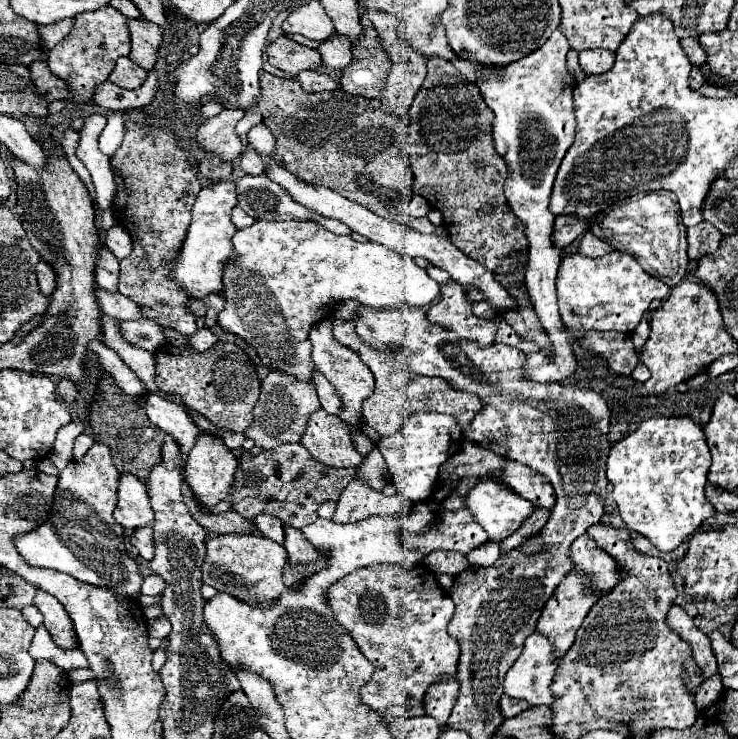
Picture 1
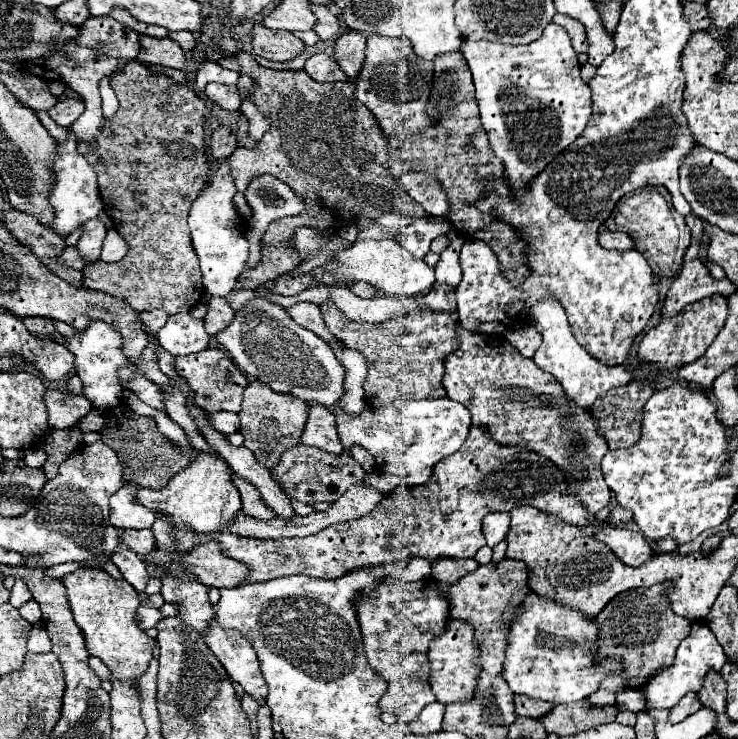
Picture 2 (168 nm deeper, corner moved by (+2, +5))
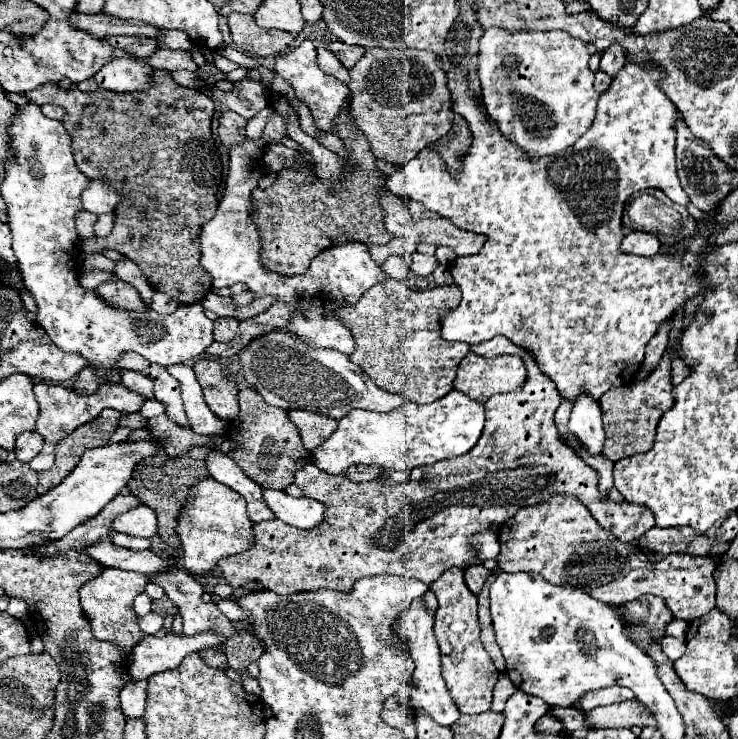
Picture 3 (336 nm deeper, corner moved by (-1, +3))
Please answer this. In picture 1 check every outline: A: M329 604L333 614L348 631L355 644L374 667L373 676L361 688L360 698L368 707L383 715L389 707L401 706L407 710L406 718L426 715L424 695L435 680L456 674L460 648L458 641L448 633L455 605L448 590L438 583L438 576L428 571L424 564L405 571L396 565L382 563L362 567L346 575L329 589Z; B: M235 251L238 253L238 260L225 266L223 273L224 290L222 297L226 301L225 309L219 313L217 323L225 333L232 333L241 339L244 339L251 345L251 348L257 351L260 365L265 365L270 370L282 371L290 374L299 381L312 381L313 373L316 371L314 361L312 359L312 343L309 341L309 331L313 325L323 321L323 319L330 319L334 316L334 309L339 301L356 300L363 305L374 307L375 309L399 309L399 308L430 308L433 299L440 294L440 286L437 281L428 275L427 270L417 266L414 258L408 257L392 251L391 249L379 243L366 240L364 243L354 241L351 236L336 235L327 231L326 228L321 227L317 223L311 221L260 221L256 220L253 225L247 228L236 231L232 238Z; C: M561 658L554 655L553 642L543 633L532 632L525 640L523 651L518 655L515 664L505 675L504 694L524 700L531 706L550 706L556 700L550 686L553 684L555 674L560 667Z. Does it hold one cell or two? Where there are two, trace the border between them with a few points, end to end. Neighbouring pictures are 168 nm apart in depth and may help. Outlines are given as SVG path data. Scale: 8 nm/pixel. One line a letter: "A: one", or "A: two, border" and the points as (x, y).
A: one
B: one
C: one

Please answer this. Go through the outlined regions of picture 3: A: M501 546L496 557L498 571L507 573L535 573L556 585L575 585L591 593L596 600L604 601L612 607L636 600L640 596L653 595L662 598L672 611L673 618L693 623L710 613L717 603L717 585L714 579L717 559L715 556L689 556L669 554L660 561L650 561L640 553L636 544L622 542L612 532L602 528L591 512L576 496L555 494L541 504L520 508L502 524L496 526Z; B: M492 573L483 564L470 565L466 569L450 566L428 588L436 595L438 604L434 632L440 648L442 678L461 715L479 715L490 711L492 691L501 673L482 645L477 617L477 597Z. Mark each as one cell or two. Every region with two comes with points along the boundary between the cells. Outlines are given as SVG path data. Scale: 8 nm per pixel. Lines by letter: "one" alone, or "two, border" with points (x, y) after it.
A: one
B: two, border (465, 569), (463, 571), (463, 580), (476, 597)

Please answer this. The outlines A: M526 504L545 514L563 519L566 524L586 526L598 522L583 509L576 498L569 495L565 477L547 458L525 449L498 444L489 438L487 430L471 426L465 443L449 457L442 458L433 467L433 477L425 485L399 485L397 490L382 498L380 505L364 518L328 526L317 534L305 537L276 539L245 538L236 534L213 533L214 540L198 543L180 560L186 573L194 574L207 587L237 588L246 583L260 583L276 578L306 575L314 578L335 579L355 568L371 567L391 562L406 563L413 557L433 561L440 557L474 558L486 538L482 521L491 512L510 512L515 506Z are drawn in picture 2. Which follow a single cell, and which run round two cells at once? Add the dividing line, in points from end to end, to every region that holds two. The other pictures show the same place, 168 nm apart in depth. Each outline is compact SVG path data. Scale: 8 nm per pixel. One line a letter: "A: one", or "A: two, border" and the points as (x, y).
A: two, border (215, 539), (225, 554), (248, 565), (248, 582)

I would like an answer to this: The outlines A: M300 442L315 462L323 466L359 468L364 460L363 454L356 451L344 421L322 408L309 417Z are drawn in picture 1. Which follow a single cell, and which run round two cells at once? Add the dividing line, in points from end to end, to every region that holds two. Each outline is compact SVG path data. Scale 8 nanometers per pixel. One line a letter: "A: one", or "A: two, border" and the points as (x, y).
A: one

